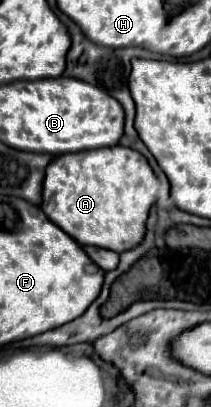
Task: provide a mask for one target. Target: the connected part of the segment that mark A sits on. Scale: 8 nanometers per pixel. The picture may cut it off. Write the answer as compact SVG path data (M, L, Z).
M114 145L114 147L88 149L80 153L64 153L54 157L50 161L50 167L46 167L46 175L42 181L42 211L52 219L52 223L56 223L80 245L94 245L122 253L136 247L142 241L148 211L156 201L158 189L160 183L152 167L148 165L146 157L134 149Z

